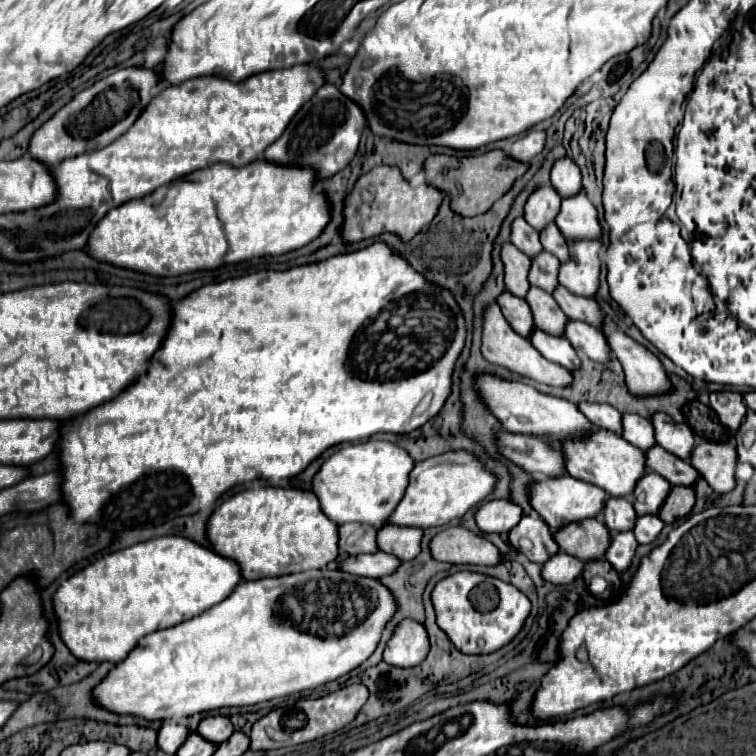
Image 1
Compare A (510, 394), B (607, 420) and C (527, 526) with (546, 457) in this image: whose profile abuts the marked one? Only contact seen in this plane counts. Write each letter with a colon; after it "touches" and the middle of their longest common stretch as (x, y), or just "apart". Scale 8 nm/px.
A: touches (529, 434)
B: apart
C: apart

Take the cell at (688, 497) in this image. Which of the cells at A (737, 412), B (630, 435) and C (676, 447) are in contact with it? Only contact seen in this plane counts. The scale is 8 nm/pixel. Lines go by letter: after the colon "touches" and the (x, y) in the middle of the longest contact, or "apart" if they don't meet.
A: apart
B: apart
C: apart

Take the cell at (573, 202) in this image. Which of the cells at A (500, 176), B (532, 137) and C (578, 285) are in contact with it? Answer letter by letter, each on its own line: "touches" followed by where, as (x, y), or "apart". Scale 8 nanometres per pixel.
A: apart
B: apart
C: touches (582, 238)

